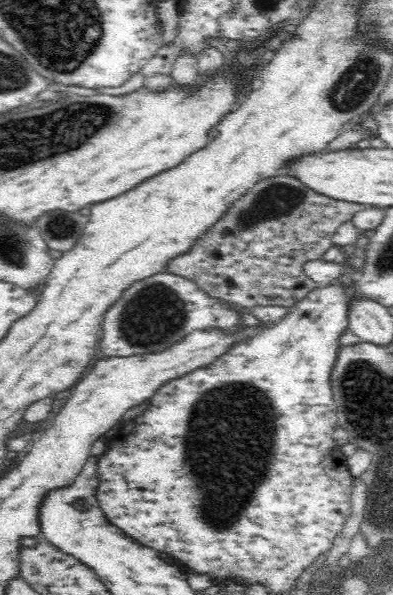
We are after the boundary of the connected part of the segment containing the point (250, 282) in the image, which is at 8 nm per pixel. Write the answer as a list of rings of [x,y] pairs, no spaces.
[[[285,174],[255,181],[240,197],[226,208],[225,214],[205,235],[202,235],[185,253],[171,259],[165,271],[177,273],[192,280],[213,298],[237,303],[250,309],[255,306],[291,307],[319,286],[301,270],[302,262],[321,258],[321,252],[332,242],[330,236],[340,222],[349,221],[363,205],[335,200],[317,194],[302,186],[297,179]]]

